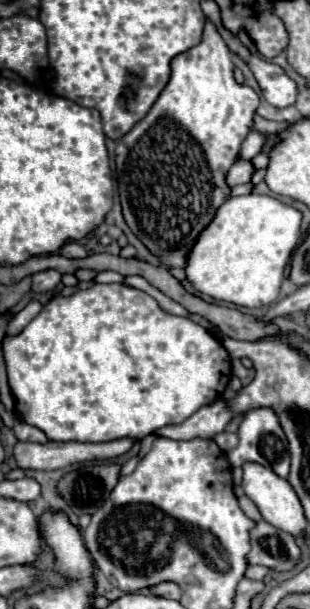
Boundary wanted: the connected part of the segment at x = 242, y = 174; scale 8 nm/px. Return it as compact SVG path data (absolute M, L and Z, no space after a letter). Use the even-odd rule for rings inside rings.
M242 160L242 162L238 162L238 164L234 164L234 166L230 168L226 182L228 182L228 186L246 184L246 182L250 182L252 174L254 174L254 164L252 164L250 160Z

